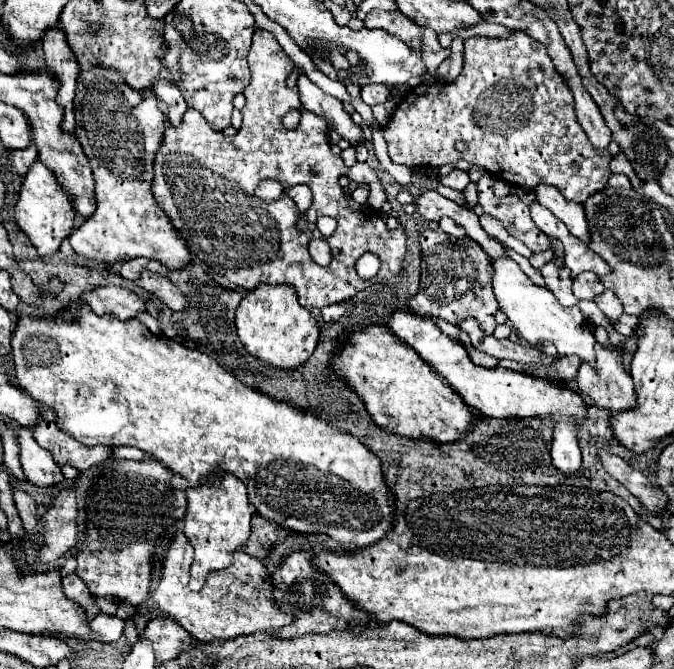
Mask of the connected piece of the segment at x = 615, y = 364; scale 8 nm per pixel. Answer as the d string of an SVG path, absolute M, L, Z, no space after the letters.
M600 343L596 347L598 371L582 363L576 383L580 391L608 415L624 413L636 407L636 393L630 373L624 371L622 361L604 349Z

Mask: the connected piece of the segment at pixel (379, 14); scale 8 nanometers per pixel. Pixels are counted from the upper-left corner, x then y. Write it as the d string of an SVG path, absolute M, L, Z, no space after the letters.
M372 9L364 19L364 27L384 29L384 31L396 35L398 39L402 39L412 51L416 51L416 53L422 51L422 31L418 31L418 27L414 27L414 23L406 15L402 15L402 11L398 11L398 9L394 9L394 11Z

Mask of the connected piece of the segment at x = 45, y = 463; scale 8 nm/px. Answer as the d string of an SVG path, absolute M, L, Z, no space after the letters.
M18 427L16 429L18 443L20 443L20 463L24 475L40 487L50 487L58 485L64 481L64 475L60 471L60 465L54 461L50 451L44 447L38 447L34 441L32 433L28 427Z

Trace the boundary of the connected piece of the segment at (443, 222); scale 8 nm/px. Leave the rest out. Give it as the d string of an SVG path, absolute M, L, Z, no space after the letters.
M442 217L442 219L438 221L438 225L440 225L440 229L444 229L446 233L450 233L450 235L454 235L454 237L466 237L466 231L464 231L456 221L452 221L450 217Z

